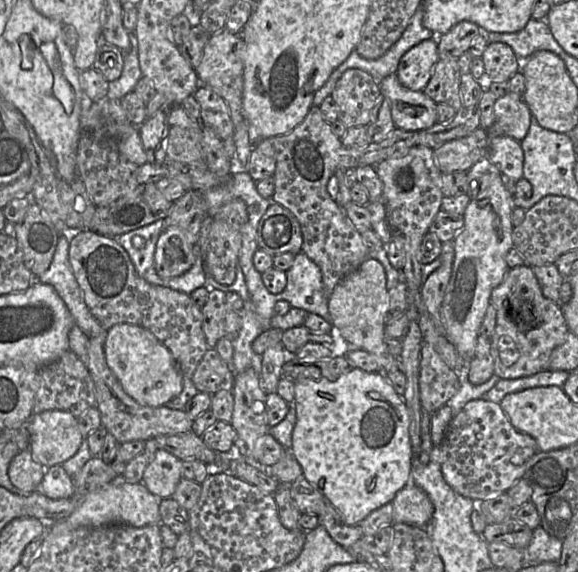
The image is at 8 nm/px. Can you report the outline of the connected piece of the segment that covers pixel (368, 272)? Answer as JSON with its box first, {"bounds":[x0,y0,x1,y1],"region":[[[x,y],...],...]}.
{"bounds":[328,258,399,373],"region":[[[372,258],[363,262],[358,269],[346,275],[329,296],[328,310],[332,326],[336,327],[350,349],[360,349],[374,356],[381,373],[399,369],[399,359],[393,357],[385,345],[384,328],[389,308],[389,290],[383,265]]]}

